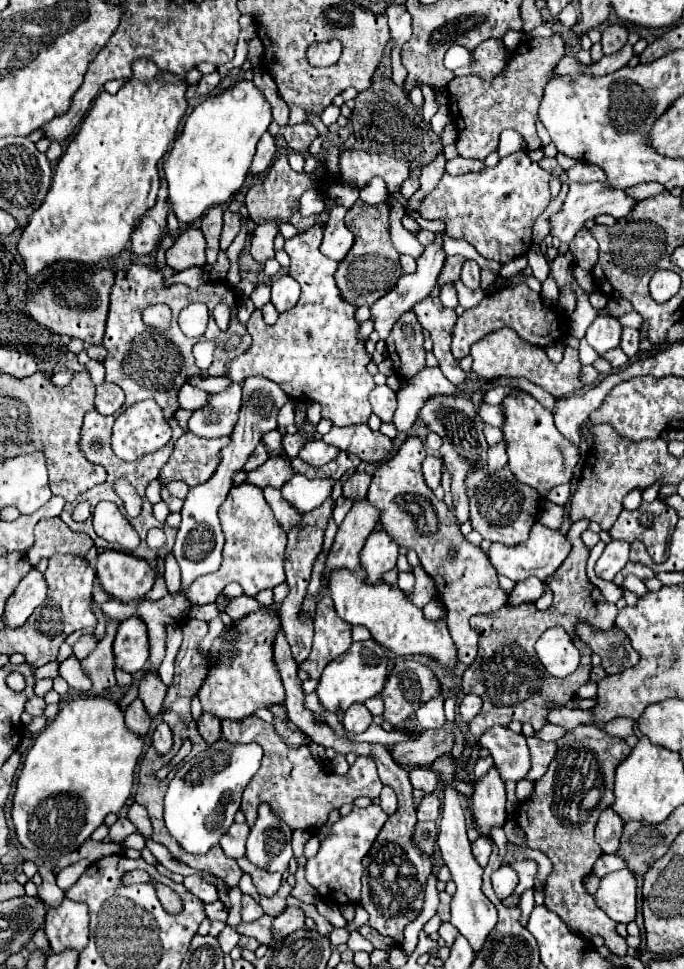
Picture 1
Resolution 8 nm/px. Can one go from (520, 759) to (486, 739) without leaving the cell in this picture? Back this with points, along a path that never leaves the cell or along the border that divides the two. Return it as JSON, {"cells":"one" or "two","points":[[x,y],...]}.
{"cells":"one","points":[[502,753]]}

